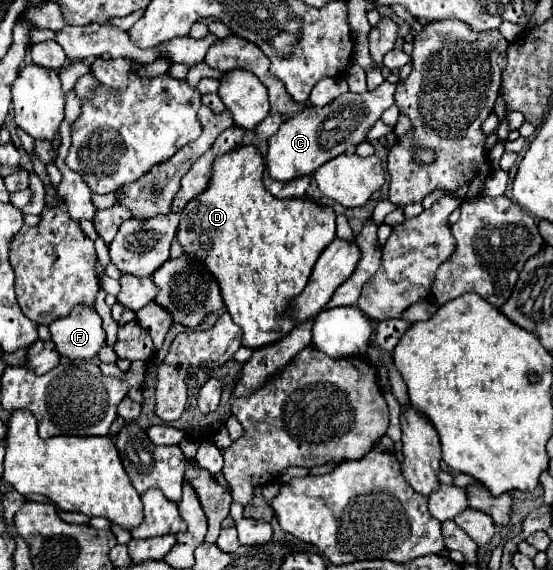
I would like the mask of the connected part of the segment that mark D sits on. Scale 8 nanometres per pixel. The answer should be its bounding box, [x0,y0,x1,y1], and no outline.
[177,145,335,349]

